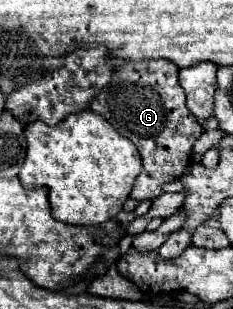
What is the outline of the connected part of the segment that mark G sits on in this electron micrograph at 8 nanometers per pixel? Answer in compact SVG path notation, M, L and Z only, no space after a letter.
M166 59L120 63L114 67L112 83L94 97L90 109L106 117L106 121L140 151L144 169L130 193L136 201L152 201L162 195L162 183L180 179L190 163L196 139L204 133L200 121L186 107L186 95L178 83L178 67Z

